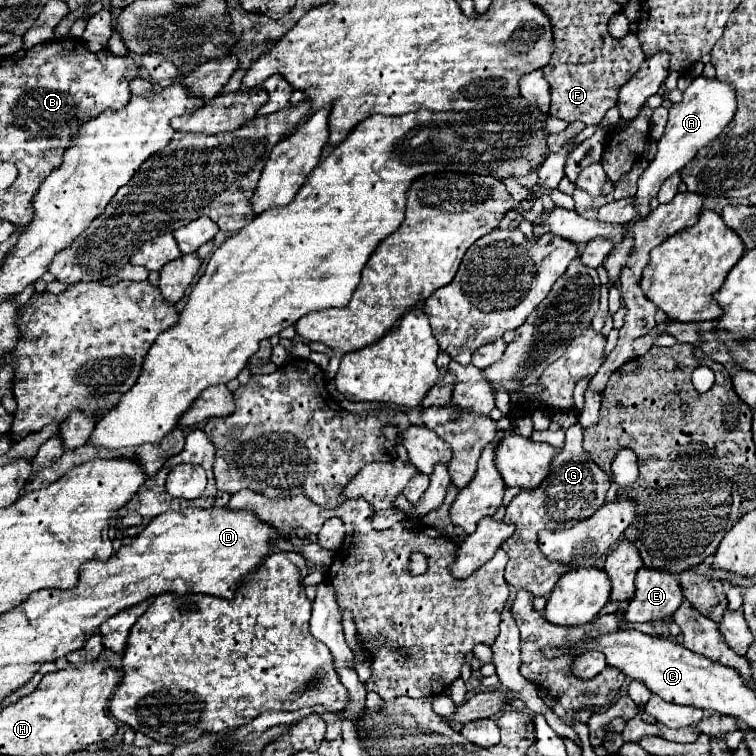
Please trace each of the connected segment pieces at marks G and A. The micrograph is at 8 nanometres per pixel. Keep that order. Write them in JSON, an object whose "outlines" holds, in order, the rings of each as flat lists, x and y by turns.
{"outlines":[[[574,424,566,430,566,444,562,452,552,460,548,476,542,480,538,488,522,490,514,500,506,506,506,522,516,524,516,532,512,538,508,538,502,548,510,556,510,562,506,566,506,582,514,586,516,590,526,588,534,596,546,596,552,592,556,580,570,570,568,564,550,562,542,556,536,536,550,520,566,522,566,520,584,520,592,516,604,502,606,492,610,486,610,478,606,472,598,468,598,464,590,458,590,454,582,446,582,428,580,424]],[[696,76,692,80,692,84,684,90,682,102,672,104,668,114,670,114,670,118,668,118,664,136,658,140,656,158,650,162,650,166,638,180,636,202,638,202,640,210,638,210,638,216,634,218,634,222,638,218,646,218,650,214,650,200,658,194,662,182,668,176,672,176,674,172,678,172,680,168,684,168,698,154,700,148,710,144,728,126,728,122,736,114,736,90,728,82,722,82,718,78]]]}

